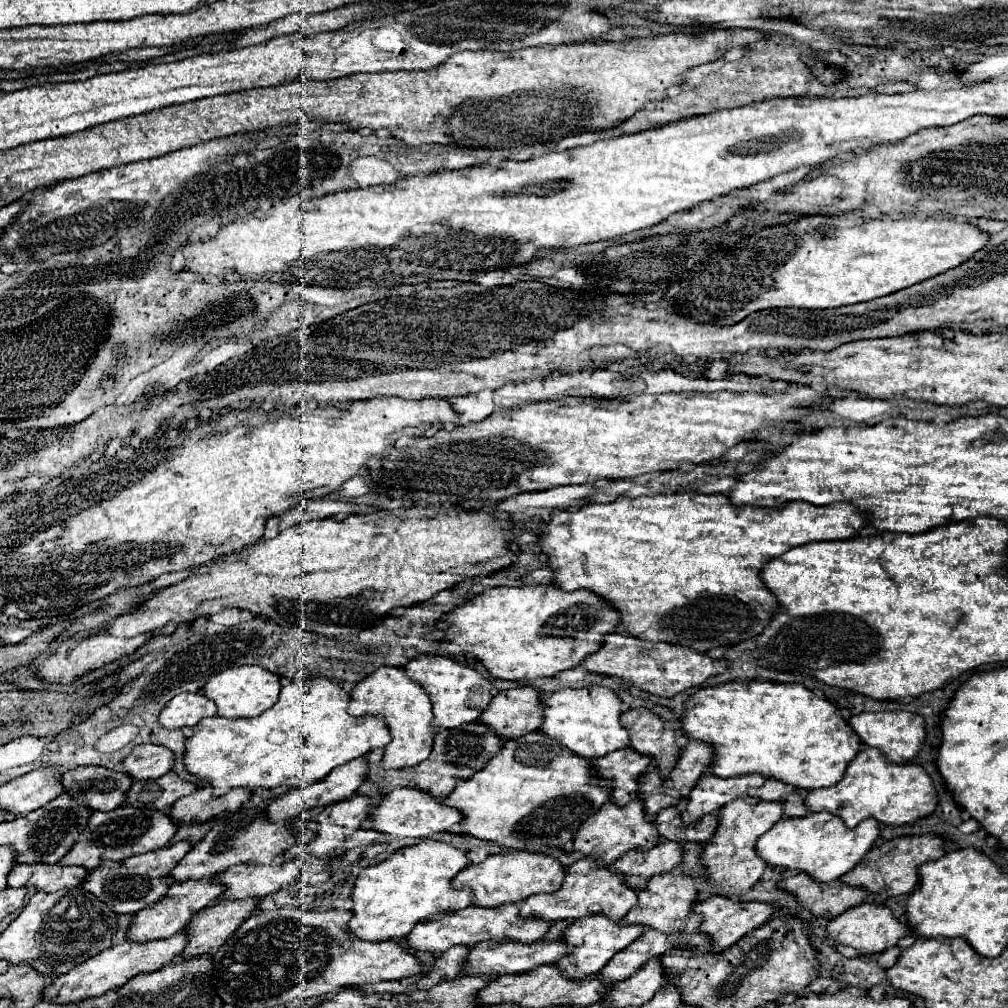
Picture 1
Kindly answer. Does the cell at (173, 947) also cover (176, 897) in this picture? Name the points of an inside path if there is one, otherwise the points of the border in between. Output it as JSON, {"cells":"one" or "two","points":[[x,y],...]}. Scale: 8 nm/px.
{"cells":"two","points":[[128,940],[135,940],[136,942],[163,940],[176,935],[179,931],[186,930]]}

